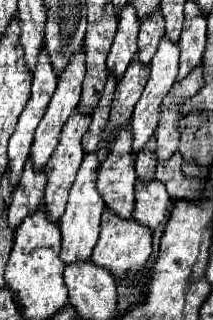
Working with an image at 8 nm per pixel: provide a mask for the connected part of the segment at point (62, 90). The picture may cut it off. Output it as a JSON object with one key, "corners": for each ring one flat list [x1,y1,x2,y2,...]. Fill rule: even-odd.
{"corners":[[81,49,67,63,65,71,59,75,57,91,55,91,53,99,49,101,45,117,41,119,41,123,35,131,35,141,31,147,31,159,33,159,33,165,37,169,43,169,43,165,53,155,53,151,59,143,59,133,79,103,81,83,85,77,85,53,83,51,85,49]]}

